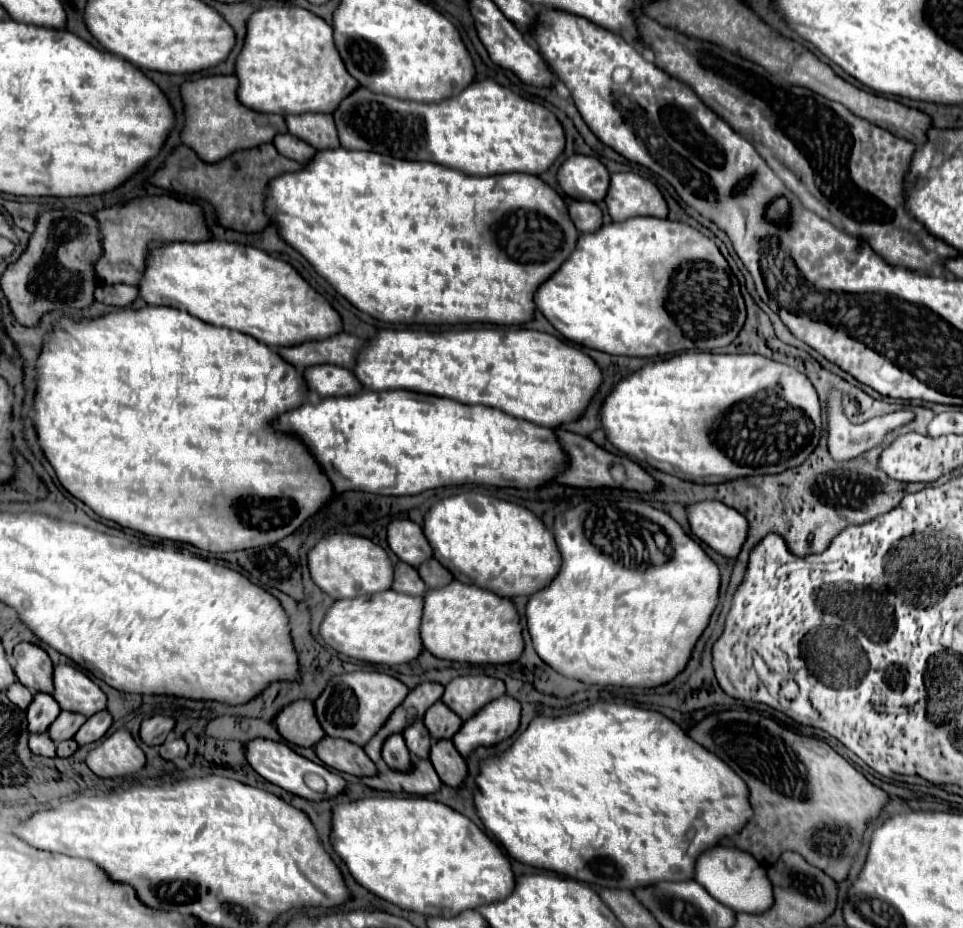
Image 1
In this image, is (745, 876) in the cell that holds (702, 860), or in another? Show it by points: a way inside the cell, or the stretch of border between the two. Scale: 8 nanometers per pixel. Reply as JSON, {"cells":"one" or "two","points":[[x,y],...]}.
{"cells":"one","points":[[733,878]]}

